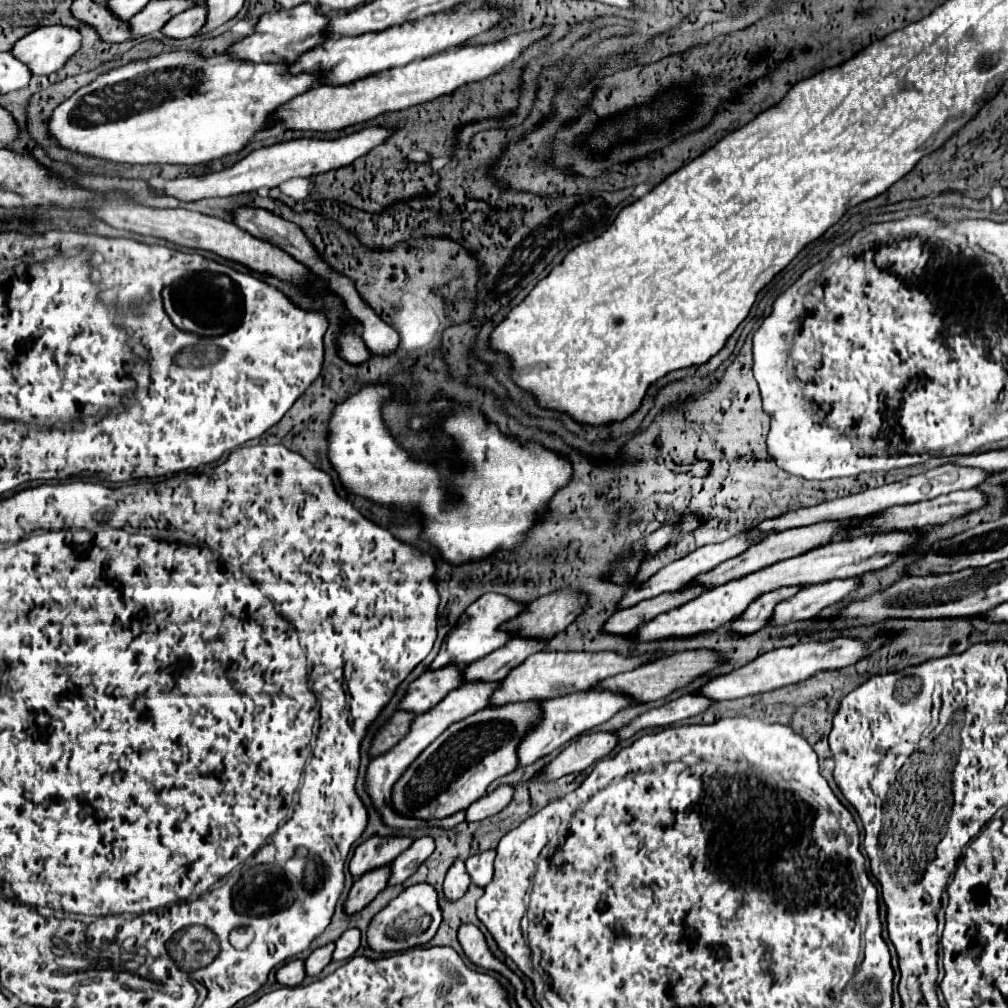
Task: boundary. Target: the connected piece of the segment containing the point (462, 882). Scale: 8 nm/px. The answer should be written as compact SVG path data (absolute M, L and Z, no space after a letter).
M462 859L454 861L454 865L448 869L446 873L446 879L444 879L444 895L452 901L460 899L466 889L470 885L470 875L466 871L466 863Z

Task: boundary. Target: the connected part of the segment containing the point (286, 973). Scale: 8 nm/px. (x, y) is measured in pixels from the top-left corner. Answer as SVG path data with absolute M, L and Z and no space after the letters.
M292 959L286 965L282 965L276 971L276 979L278 983L286 985L286 987L296 987L304 981L306 977L306 969L304 969L304 959Z

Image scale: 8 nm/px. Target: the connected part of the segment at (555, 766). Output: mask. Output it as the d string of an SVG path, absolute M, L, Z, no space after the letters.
M596 731L580 735L578 739L570 741L568 747L564 747L562 753L550 765L546 765L546 769L542 771L542 779L554 781L562 775L584 771L594 761L604 759L618 743L620 737L614 731Z

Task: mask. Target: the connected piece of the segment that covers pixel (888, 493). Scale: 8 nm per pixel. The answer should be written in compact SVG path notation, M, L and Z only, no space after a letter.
M944 463L944 465L940 465L940 467L932 469L932 471L926 471L922 475L914 475L914 477L906 477L906 479L902 479L898 483L890 483L890 485L882 485L882 487L876 487L876 489L868 489L868 491L856 493L856 495L848 495L848 497L840 497L840 499L834 499L834 501L826 501L826 503L814 505L814 507L808 507L808 509L796 509L796 511L784 513L784 515L780 515L776 519L768 519L768 521L760 523L756 527L756 531L764 531L764 533L776 531L776 533L780 533L784 529L804 527L804 525L812 525L812 523L818 523L818 521L832 521L832 519L854 517L854 515L860 515L860 517L874 515L874 513L882 511L882 509L888 509L888 507L918 503L918 501L926 501L926 499L934 499L938 495L946 495L946 493L958 491L958 489L978 487L978 485L986 483L992 475L994 475L994 471L988 471L988 469Z

